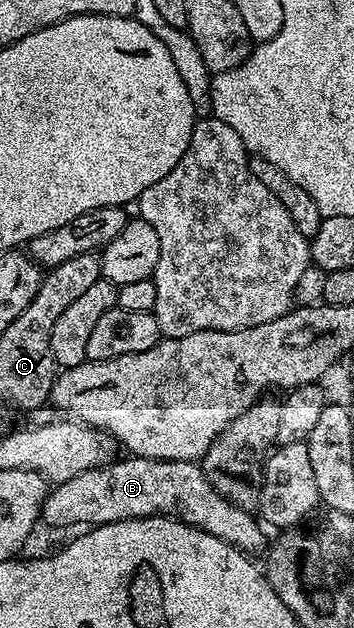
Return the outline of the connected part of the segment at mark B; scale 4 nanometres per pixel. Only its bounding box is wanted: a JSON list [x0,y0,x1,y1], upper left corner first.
[42,455,263,555]

